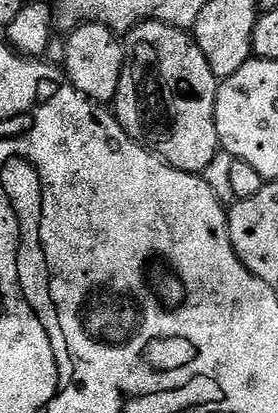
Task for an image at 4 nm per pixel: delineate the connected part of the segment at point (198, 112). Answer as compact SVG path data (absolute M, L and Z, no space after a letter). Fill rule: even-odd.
M140 22L126 35L122 76L114 113L120 126L139 146L145 146L168 166L187 174L203 175L206 164L221 153L216 127L216 92L218 80L206 64L206 56L198 48L195 37L187 30L179 30L165 22Z

